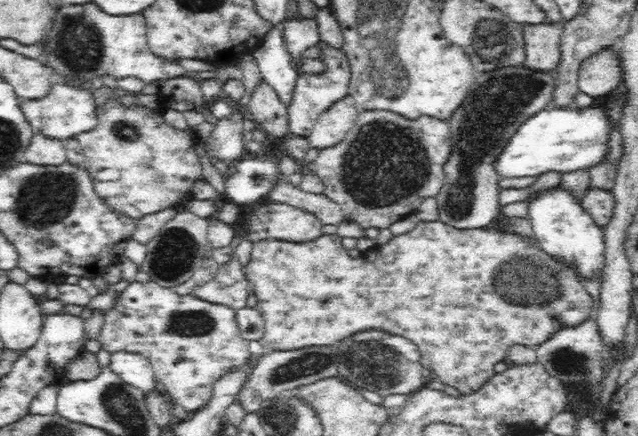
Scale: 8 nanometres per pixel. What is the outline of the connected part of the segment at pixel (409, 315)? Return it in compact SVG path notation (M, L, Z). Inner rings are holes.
M438 221L419 222L410 232L395 235L388 243L368 250L365 258L357 258L357 260L353 260L349 256L347 249L341 245L341 237L336 234L323 235L303 243L273 239L264 240L261 243L253 244L249 262L245 266L241 266L241 271L244 272L246 280L256 294L257 304L254 307L261 313L265 321L264 337L261 343L265 346L266 351L297 350L317 345L335 346L336 344L340 345L341 342L347 342L349 338L362 332L383 331L387 335L400 336L415 344L420 356L429 360L429 374L439 377L442 383L457 388L461 393L473 392L489 376L493 376L493 366L497 362L506 361L507 348L511 344L525 343L533 346L541 344L541 341L547 340L551 334L559 329L576 327L592 319L596 308L593 296L585 290L585 284L583 284L585 278L584 274L580 272L579 265L572 264L572 260L568 260L567 257L552 256L551 253L545 252L545 249L541 248L540 242L534 236L531 237L525 233L504 232L497 228L457 230Z

